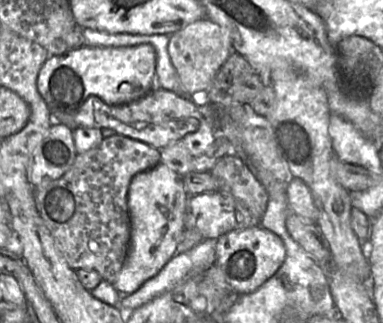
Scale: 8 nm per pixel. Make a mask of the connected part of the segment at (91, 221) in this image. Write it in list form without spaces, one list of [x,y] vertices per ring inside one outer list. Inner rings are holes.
[[[115,134],[110,137],[103,138],[102,142],[97,147],[92,148],[84,153],[76,154],[73,165],[61,178],[47,184],[41,184],[37,188],[35,188],[35,200],[37,210],[40,213],[40,216],[44,220],[45,224],[47,225],[48,229],[50,230],[52,236],[54,237],[57,247],[61,251],[70,268],[75,271],[80,269],[96,270],[101,275],[104,281],[108,281],[112,284],[114,283],[125,262],[131,237],[130,215],[128,208],[128,190],[130,183],[137,174],[155,167],[160,162],[161,150],[156,149],[141,141]]]

